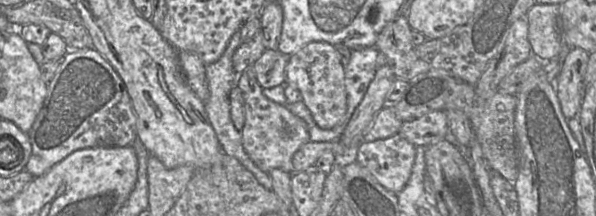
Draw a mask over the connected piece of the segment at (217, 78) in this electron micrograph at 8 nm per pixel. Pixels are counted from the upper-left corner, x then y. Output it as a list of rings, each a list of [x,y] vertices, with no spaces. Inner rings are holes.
[[[238,31],[231,37],[223,55],[214,63],[206,65],[206,80],[209,88],[209,98],[205,102],[205,110],[208,120],[213,127],[220,146],[225,154],[236,158],[247,170],[249,170],[256,180],[266,189],[272,190],[272,182],[269,175],[260,170],[246,153],[241,133],[235,128],[230,116],[229,96],[236,86],[237,74],[232,64],[232,56],[241,44],[241,35]]]

